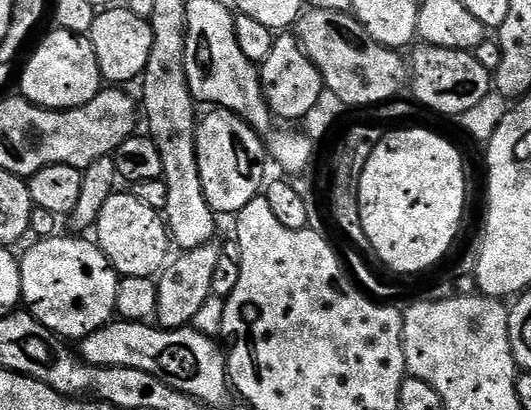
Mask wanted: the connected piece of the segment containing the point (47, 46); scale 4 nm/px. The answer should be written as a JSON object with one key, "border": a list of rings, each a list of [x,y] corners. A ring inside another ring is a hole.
{"border":[[[57,29],[51,32],[35,49],[34,56],[27,61],[22,71],[21,94],[28,102],[50,111],[71,111],[80,105],[88,105],[88,101],[98,96],[104,87],[100,65],[89,38]]]}

